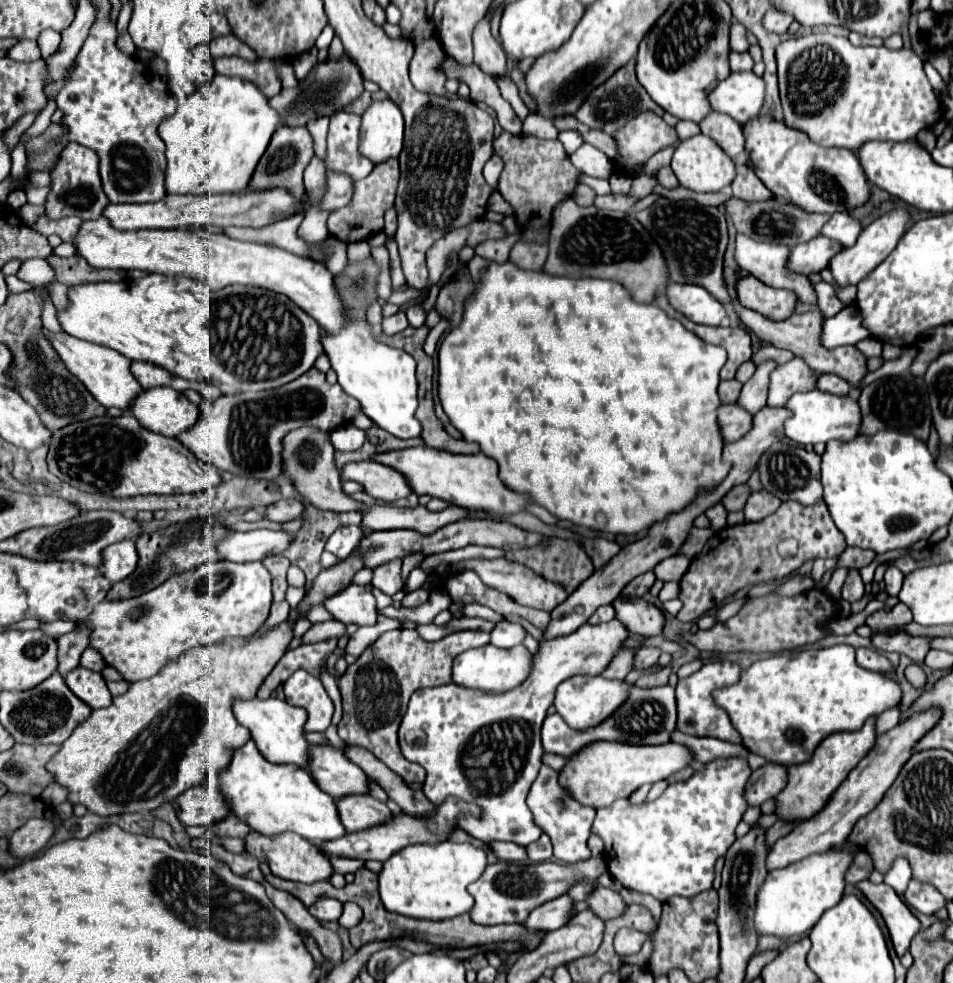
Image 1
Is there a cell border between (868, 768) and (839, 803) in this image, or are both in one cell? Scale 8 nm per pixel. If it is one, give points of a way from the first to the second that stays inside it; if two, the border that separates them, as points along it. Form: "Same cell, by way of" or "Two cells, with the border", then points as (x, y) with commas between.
Same cell, by way of (849, 792)

